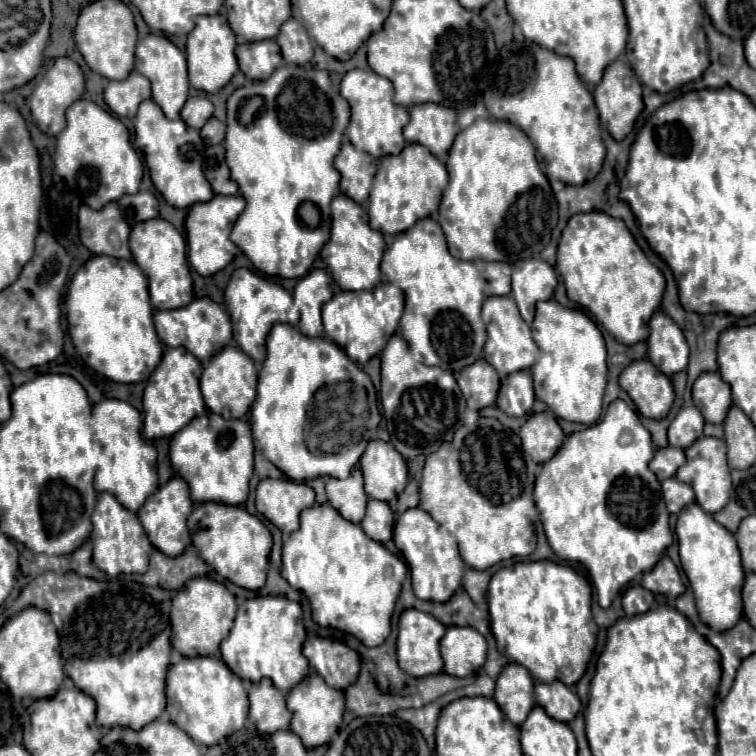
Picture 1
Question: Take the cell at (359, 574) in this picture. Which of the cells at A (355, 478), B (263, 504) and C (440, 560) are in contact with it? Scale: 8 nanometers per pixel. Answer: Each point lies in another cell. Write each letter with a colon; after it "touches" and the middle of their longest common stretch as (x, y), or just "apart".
A: touches (340, 514)
B: touches (299, 520)
C: touches (405, 563)

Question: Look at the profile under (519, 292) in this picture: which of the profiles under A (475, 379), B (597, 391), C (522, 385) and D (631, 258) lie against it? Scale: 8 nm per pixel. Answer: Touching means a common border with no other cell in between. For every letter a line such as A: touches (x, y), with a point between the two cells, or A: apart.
A: apart
B: touches (535, 308)
C: apart
D: touches (557, 273)

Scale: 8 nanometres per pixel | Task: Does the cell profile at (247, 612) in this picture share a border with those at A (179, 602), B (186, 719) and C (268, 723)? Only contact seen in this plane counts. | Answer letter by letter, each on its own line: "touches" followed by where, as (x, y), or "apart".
A: touches (227, 636)
B: touches (230, 669)
C: touches (271, 684)

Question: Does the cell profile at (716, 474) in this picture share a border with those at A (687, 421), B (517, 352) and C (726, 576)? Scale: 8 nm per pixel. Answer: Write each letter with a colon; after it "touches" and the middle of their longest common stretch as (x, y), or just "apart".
A: touches (694, 442)
B: apart
C: touches (702, 508)

